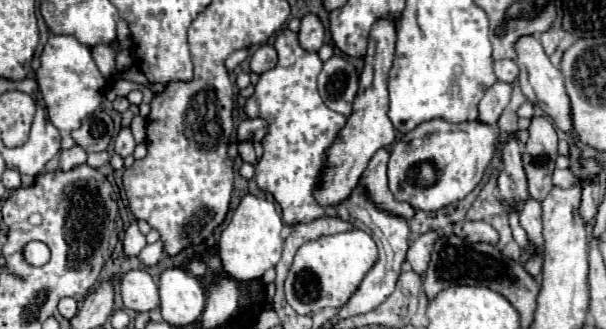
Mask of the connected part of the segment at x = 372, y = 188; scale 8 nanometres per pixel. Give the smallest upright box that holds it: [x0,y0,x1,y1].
[360,148,414,218]

